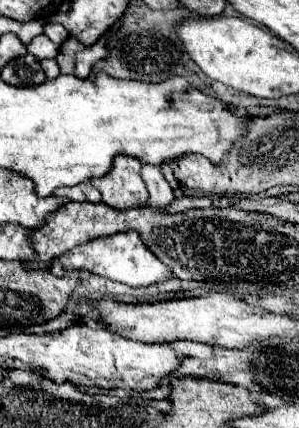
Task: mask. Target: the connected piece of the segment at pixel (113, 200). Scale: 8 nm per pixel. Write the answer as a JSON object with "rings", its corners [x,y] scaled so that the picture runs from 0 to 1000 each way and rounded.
{"rings":[[[391,362],[365,409],[304,418],[304,432],[338,446],[344,474],[378,488],[431,488],[492,479],[492,442],[472,418],[472,381],[431,362]]]}

